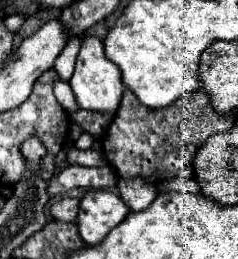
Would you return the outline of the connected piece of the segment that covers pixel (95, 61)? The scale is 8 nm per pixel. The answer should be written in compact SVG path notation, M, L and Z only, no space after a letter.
M85 36L81 42L81 50L77 56L77 64L75 64L75 72L73 78L69 80L75 98L79 102L81 108L85 110L97 110L103 114L115 114L121 96L123 96L123 84L121 84L121 70L117 68L117 64L109 62L109 58L105 56L105 48L103 42L95 36Z

